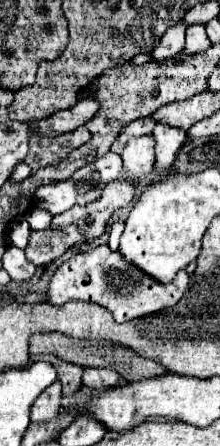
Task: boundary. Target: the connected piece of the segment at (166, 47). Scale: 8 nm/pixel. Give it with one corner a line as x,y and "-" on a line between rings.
179,21
177,25
165,31
165,35
161,37
161,45
153,51
153,59
159,61
159,59
167,59
181,53
183,43
185,43
185,21

